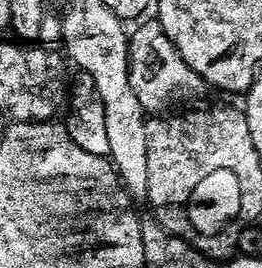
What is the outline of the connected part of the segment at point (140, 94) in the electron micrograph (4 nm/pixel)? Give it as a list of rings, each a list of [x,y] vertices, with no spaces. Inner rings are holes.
[[[140,20],[134,26],[136,29],[130,30],[127,43],[127,74],[133,87],[133,95],[137,95],[137,103],[141,103],[141,107],[148,114],[159,115],[175,107],[170,105],[197,96],[205,89],[205,82],[197,75],[197,71],[193,71],[193,67],[189,67],[189,63],[185,63],[185,59],[181,59],[177,47],[167,38],[158,20],[147,20]]]

